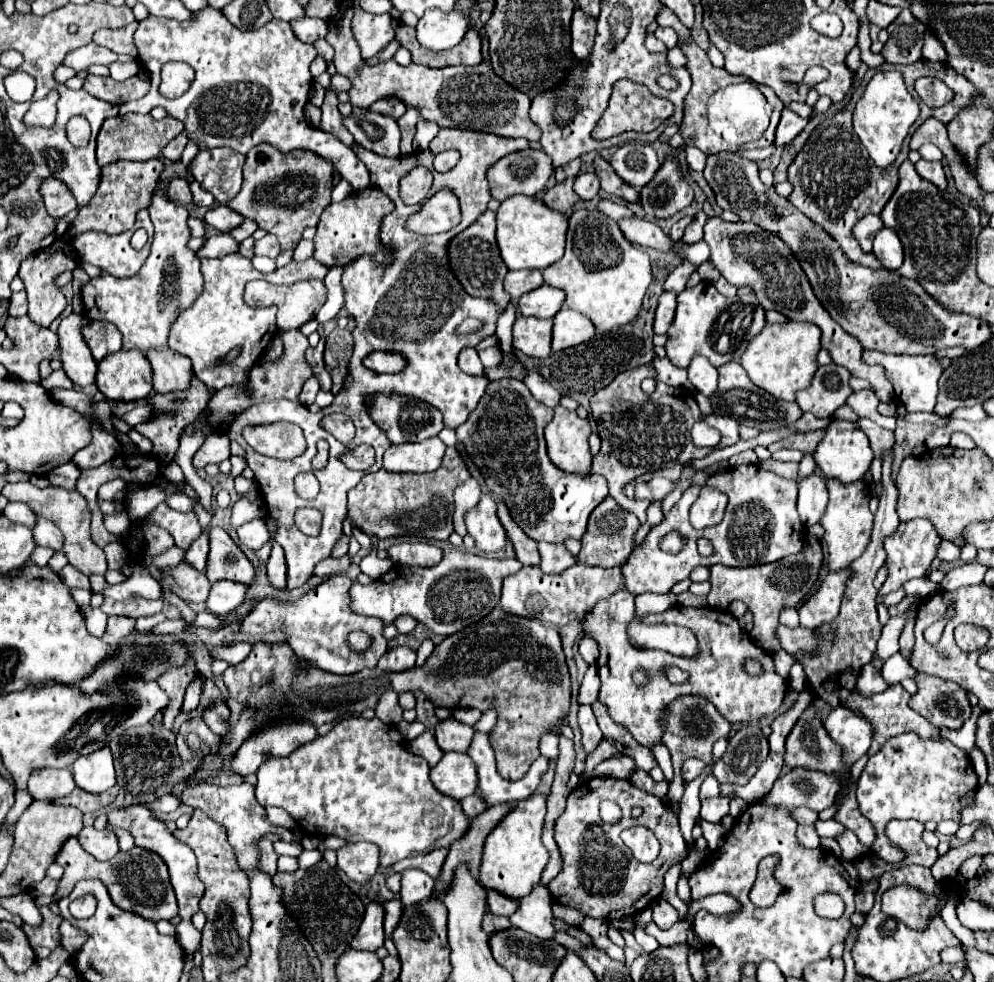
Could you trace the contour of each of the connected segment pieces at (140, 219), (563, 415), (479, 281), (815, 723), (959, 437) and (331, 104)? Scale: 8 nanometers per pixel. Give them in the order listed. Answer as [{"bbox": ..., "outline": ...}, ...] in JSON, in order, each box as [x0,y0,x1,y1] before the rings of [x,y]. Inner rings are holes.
[{"bbox":[73,209,154,277],"outline":[[[141,209],[141,211],[137,213],[137,221],[135,221],[135,225],[133,225],[130,230],[119,235],[107,235],[107,233],[87,233],[87,241],[85,241],[85,245],[87,245],[87,247],[85,247],[85,249],[83,249],[81,235],[75,235],[75,237],[73,237],[73,249],[77,251],[79,263],[89,263],[89,265],[95,265],[95,267],[99,267],[99,269],[103,269],[103,271],[107,271],[107,273],[111,273],[113,277],[132,277],[138,273],[139,269],[145,262],[145,259],[148,257],[154,239],[153,232],[152,237],[149,237],[149,243],[145,245],[144,248],[141,250],[134,249],[130,245],[130,238],[135,230],[139,229],[139,227],[147,229],[147,233],[149,233],[149,229],[153,229],[147,209]]]},{"bbox":[545,407,593,477],"outline":[[[557,407],[553,419],[545,427],[547,453],[553,465],[565,473],[587,477],[593,461],[587,441],[589,435],[591,425],[587,419],[581,419],[571,409]]]},{"bbox":[447,211,509,307],"outline":[[[485,211],[479,215],[475,223],[471,223],[465,231],[455,235],[447,245],[451,271],[455,273],[457,281],[463,285],[463,289],[473,297],[483,297],[495,301],[499,307],[509,305],[509,295],[503,291],[503,277],[507,273],[507,267],[503,265],[503,259],[499,255],[497,243],[495,243],[495,213]]]},{"bbox":[785,705,843,773],"outline":[[[809,705],[787,737],[785,765],[833,773],[837,769],[843,769],[843,763],[839,759],[839,747],[827,735],[821,723],[821,711],[815,705]]]},{"bbox":[951,433,975,449],"outline":[[[953,433],[953,435],[951,435],[951,447],[959,447],[959,449],[973,449],[975,443],[973,443],[965,433]]]},{"bbox":[321,93,355,145],"outline":[[[327,93],[325,101],[321,105],[321,129],[329,131],[335,137],[339,137],[345,145],[351,145],[355,139],[351,137],[347,127],[343,127],[343,115],[339,113],[337,105],[339,105],[337,95],[335,93]]]}]

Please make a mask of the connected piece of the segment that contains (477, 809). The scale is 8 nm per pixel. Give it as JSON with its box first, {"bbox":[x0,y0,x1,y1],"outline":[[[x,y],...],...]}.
{"bbox":[461,795,487,819],"outline":[[[471,795],[471,797],[463,799],[463,801],[461,801],[461,805],[463,805],[463,811],[467,813],[467,817],[469,817],[469,819],[473,819],[475,815],[479,815],[479,813],[483,813],[483,811],[487,809],[479,795]]]}

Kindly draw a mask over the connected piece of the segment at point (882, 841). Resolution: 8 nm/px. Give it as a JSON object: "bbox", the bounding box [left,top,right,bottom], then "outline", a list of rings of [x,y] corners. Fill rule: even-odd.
{"bbox":[857,733,977,863],"outline":[[[901,733],[891,737],[879,753],[875,753],[857,783],[857,803],[861,813],[875,827],[875,843],[871,851],[879,857],[887,857],[889,863],[901,861],[901,851],[891,847],[885,837],[885,825],[891,819],[917,819],[925,821],[943,821],[951,819],[961,823],[961,811],[975,803],[977,791],[977,773],[971,765],[969,755],[945,741],[923,741],[917,733]]]}

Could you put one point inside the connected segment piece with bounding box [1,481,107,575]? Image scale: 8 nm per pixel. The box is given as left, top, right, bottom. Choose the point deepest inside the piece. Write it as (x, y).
(68, 510)

